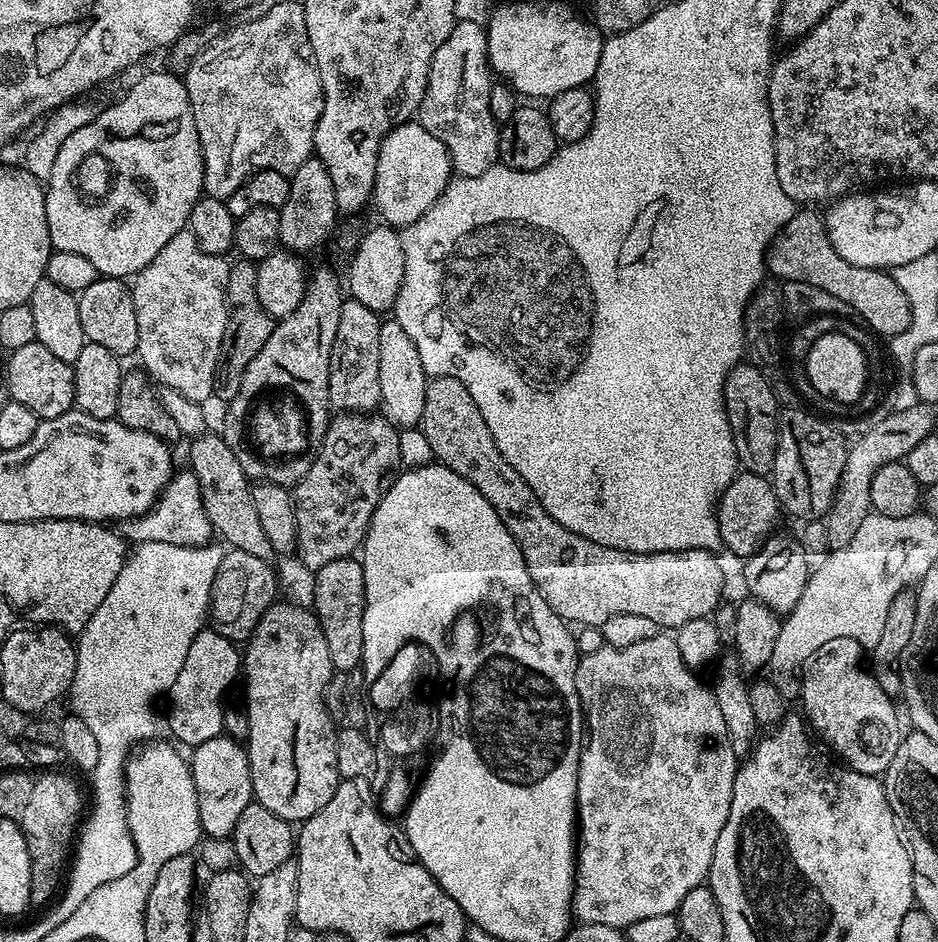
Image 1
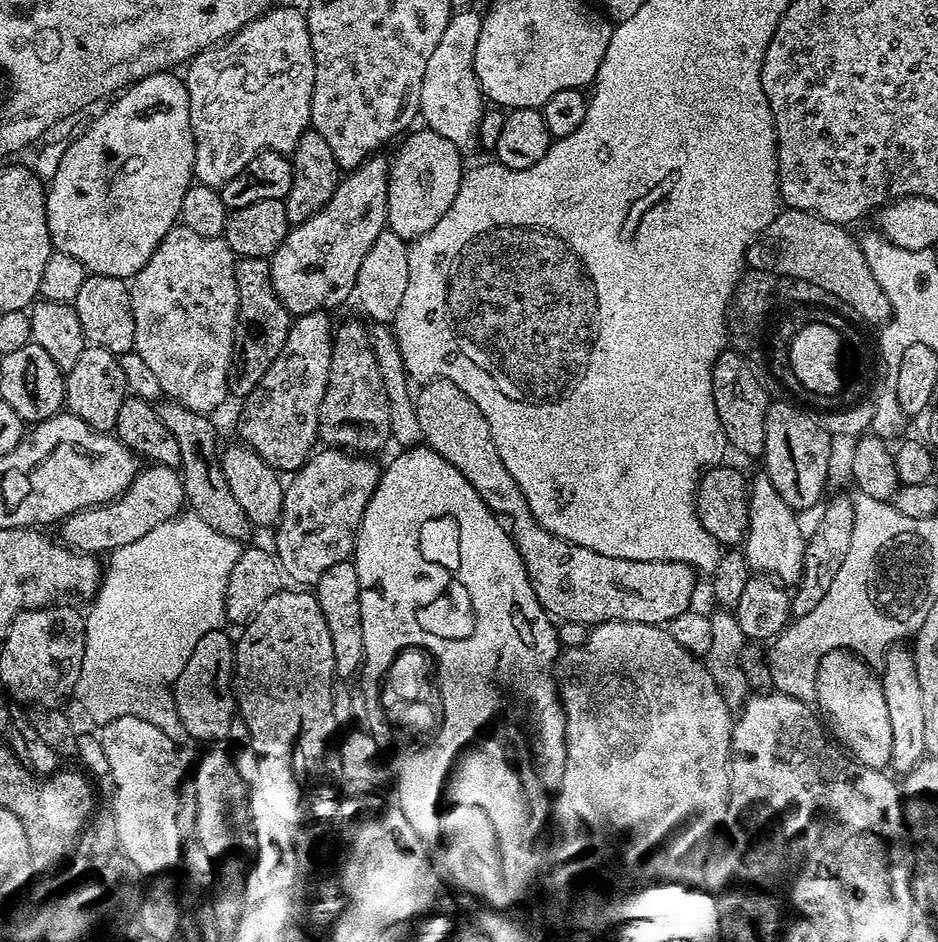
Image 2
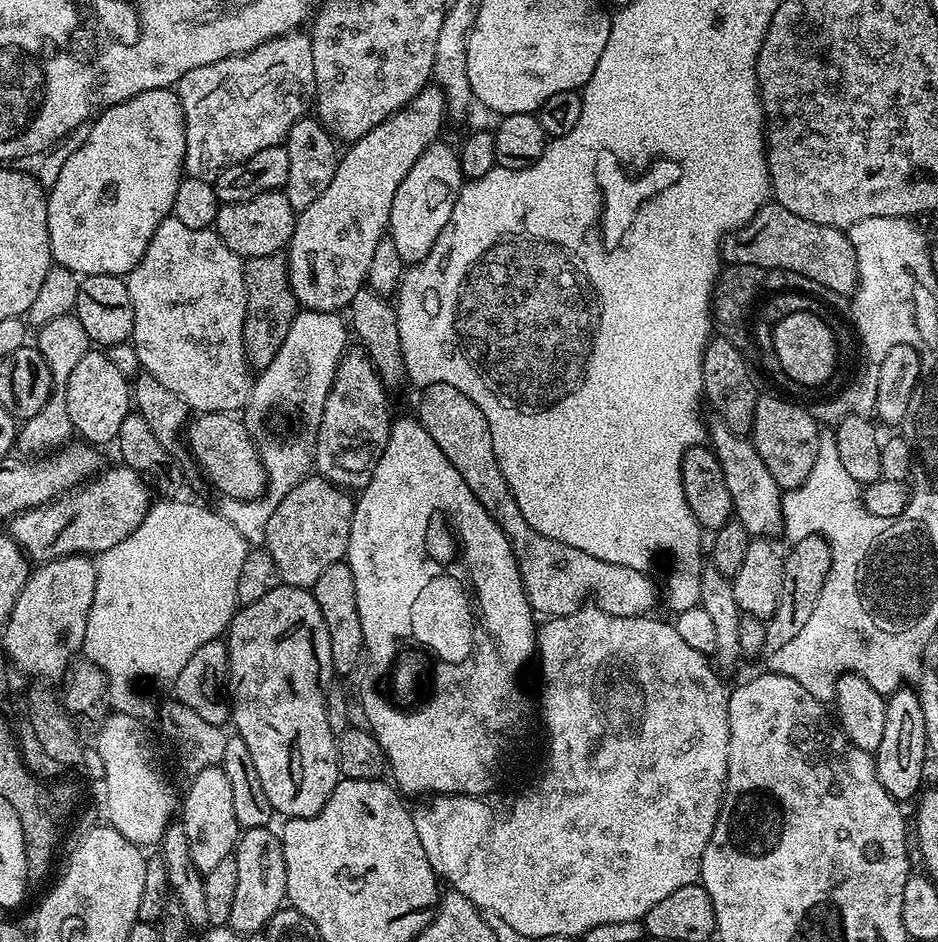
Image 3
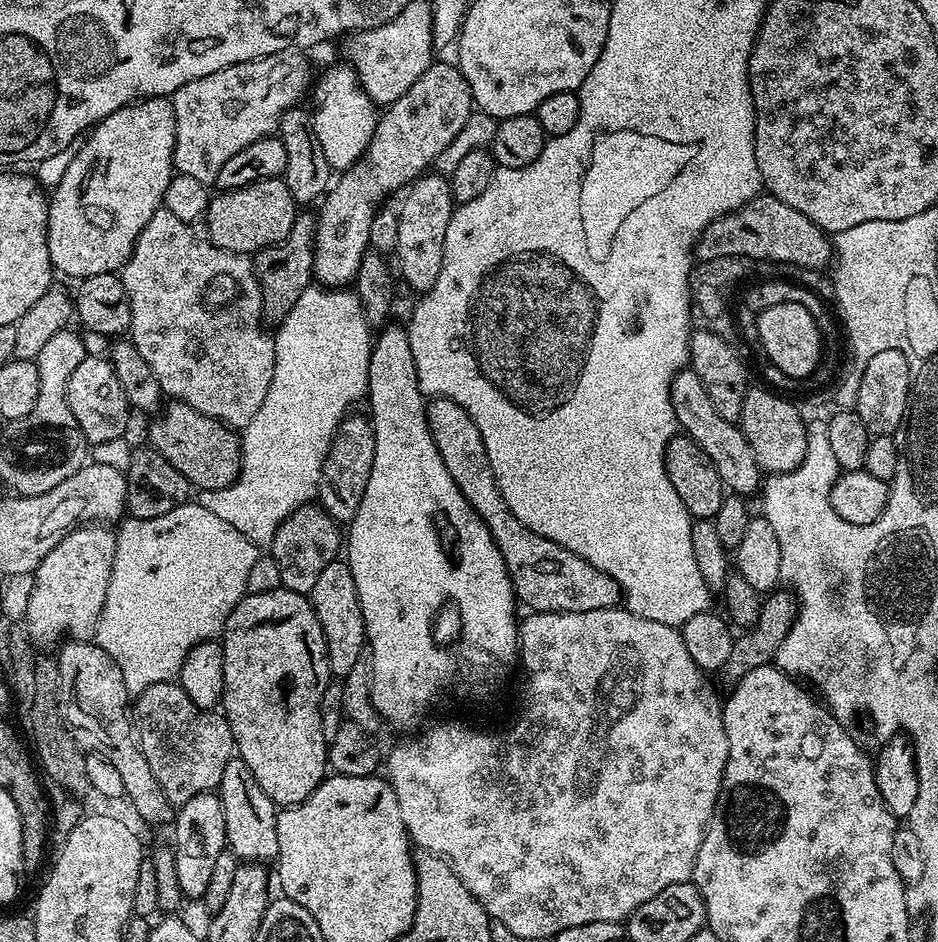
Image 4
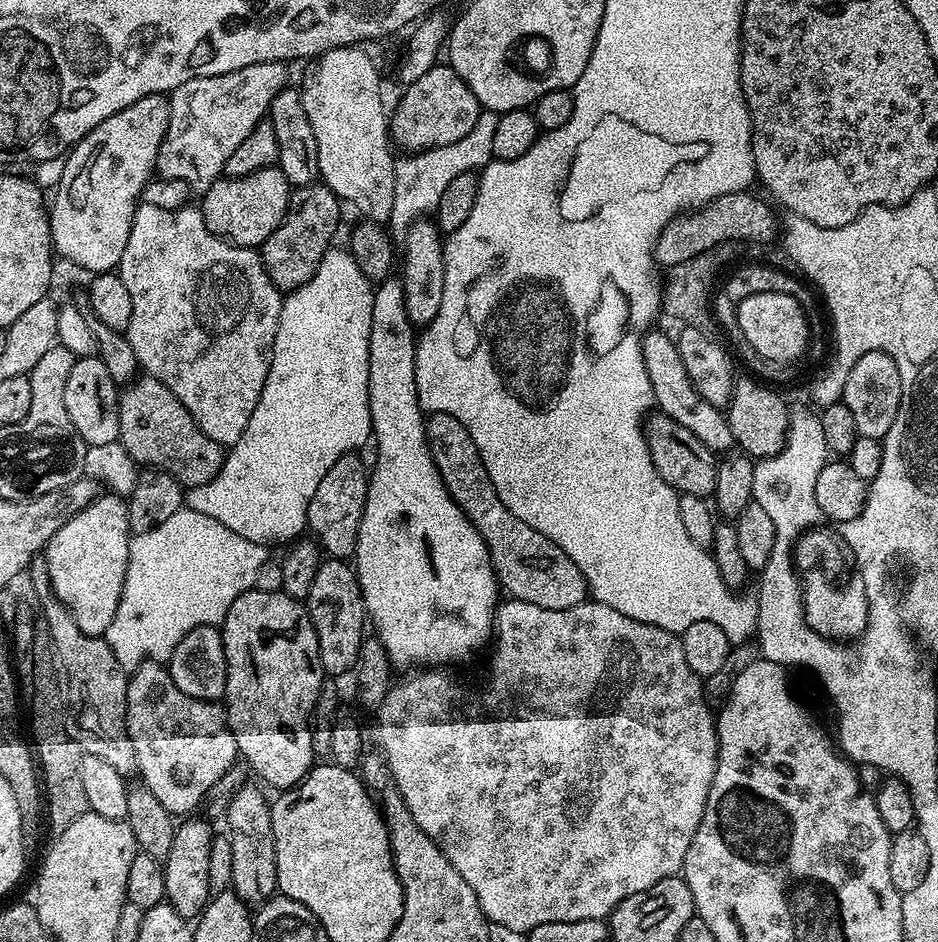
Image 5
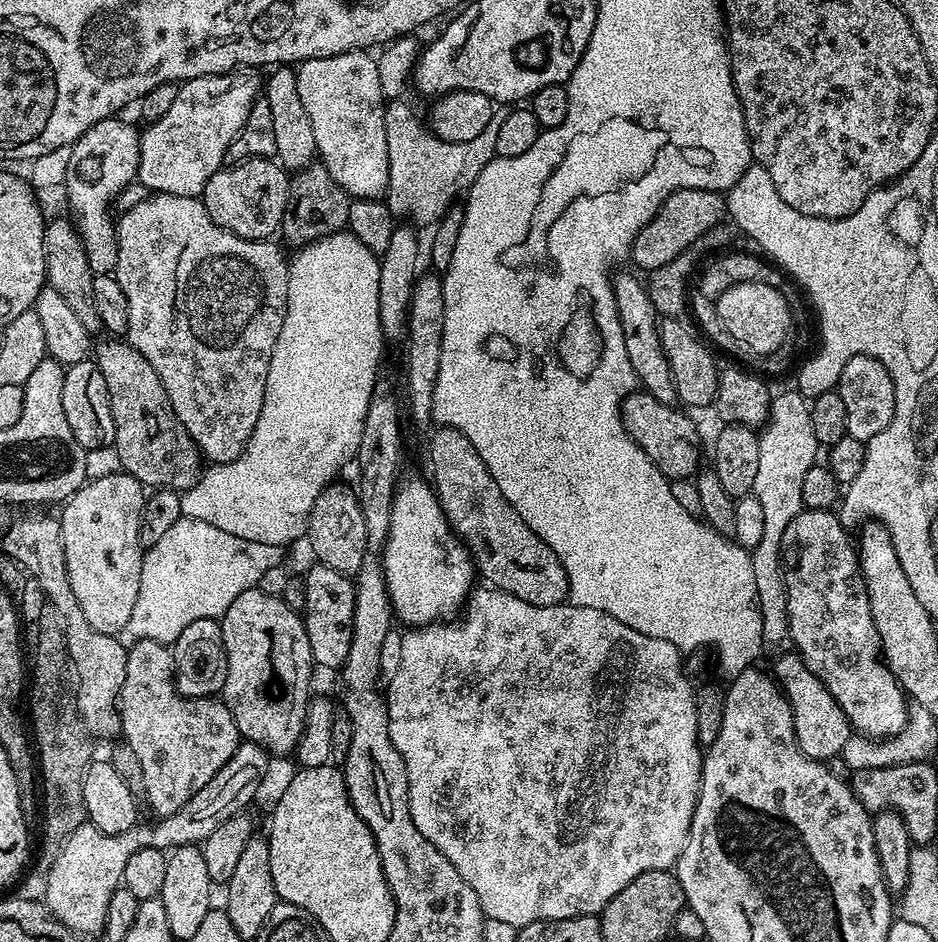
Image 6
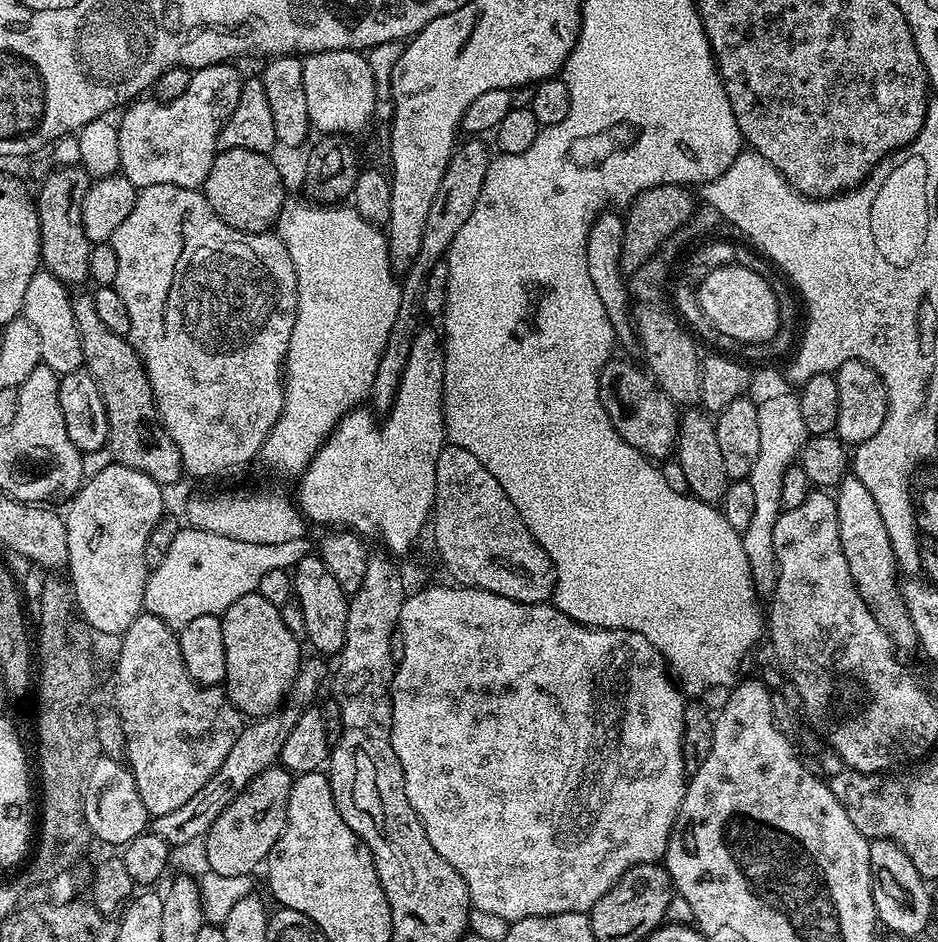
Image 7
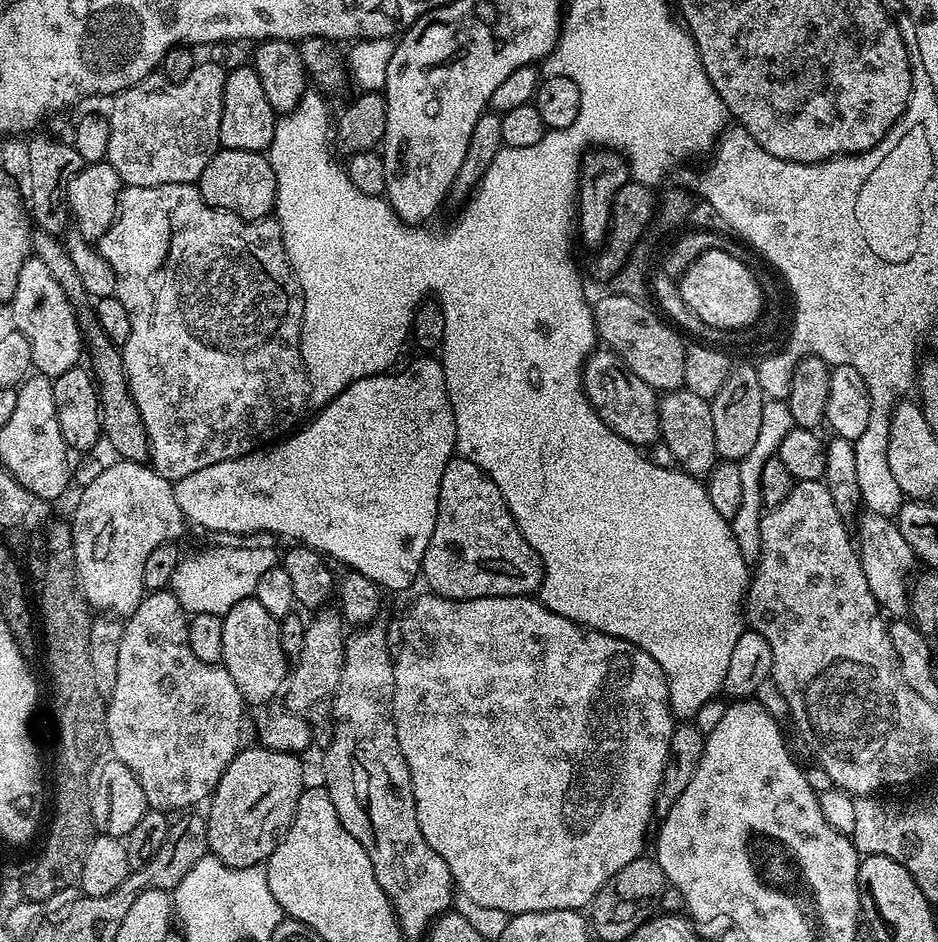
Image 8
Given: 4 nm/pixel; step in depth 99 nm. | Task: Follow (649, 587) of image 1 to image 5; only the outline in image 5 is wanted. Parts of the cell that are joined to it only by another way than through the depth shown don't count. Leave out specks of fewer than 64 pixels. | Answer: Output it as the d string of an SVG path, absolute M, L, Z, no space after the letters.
M434 412L427 417L426 431L428 449L442 482L478 534L482 534L501 589L513 600L530 602L546 610L566 610L585 603L590 593L578 566L574 566L550 538L538 534L534 526L526 526L522 518L514 518L514 514L502 506L502 498L498 498L498 490L494 490L494 482L490 482L490 474L486 474L478 446L474 446L474 438L470 438L466 426L462 426L458 418L450 418L450 414Z

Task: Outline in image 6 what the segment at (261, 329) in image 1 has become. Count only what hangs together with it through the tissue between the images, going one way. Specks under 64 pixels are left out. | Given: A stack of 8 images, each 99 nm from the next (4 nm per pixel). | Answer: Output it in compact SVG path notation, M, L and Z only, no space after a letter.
M313 162L289 179L282 236L295 246L303 246L311 244L313 240L320 240L323 236L343 232L348 226L351 205L348 192L342 190L334 178L330 178L330 170L326 170L319 162Z

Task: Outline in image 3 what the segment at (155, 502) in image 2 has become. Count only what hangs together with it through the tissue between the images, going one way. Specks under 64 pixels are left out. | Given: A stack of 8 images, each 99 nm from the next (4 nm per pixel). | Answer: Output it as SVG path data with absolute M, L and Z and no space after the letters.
M106 468L84 483L61 492L52 503L12 517L10 535L29 561L47 562L64 556L99 554L110 550L110 546L118 546L122 538L130 538L130 534L142 526L154 503L154 496L148 493L149 481L132 468Z

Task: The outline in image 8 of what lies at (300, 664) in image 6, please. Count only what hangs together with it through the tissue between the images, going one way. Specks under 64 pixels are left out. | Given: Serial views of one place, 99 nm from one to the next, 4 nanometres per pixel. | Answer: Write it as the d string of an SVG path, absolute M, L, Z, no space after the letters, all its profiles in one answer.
M249 598L235 604L222 617L222 667L234 678L234 686L249 705L275 701L290 675L290 657L282 650L280 620Z

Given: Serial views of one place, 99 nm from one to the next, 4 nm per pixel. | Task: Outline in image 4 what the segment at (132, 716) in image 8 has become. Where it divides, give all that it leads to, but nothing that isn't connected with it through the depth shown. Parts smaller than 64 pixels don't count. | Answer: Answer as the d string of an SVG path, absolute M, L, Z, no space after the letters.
M171 680L154 682L152 686L146 686L146 690L142 690L139 696L135 697L134 728L138 733L142 754L146 754L146 762L150 762L150 770L154 770L154 778L158 778L166 798L173 806L190 802L194 794L219 789L223 770L234 756L232 731L228 719L219 711L198 707L179 683Z

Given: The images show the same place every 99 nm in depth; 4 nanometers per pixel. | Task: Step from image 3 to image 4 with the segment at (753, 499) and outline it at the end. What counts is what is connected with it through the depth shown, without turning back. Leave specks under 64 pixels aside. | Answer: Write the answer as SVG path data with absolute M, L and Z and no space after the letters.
M690 366L681 368L672 377L670 402L674 406L679 431L694 441L699 448L706 450L710 462L714 462L714 470L718 470L725 489L731 490L737 496L755 497L761 491L762 473L754 458L754 450L750 450L750 442L746 442L739 423L722 418L722 414L714 410L714 402L710 402L710 394L706 394L702 378L698 378L698 374L694 374Z

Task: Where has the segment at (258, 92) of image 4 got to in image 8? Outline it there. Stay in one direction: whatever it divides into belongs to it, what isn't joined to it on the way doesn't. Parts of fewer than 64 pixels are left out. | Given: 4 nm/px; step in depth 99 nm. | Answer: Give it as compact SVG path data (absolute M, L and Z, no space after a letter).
M197 63L184 80L170 82L167 75L153 74L119 93L111 101L112 112L107 113L110 126L107 163L114 166L121 181L128 186L162 186L163 184L191 184L199 181L202 170L220 148L220 123L226 68L220 64Z

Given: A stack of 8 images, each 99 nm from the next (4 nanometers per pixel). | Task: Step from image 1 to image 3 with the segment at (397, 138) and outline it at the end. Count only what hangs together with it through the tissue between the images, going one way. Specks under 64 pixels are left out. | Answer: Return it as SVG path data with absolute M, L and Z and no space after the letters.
M444 143L431 144L418 162L410 166L410 174L402 178L402 186L394 194L394 206L390 206L387 235L408 266L428 257L438 234L442 234L442 226L450 222L450 210L454 210L454 202L465 183L457 149Z

